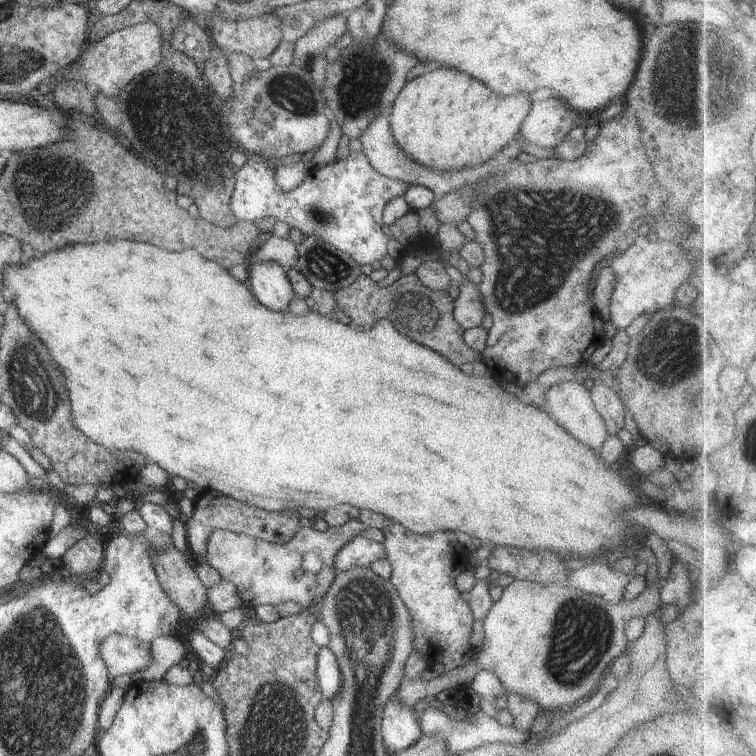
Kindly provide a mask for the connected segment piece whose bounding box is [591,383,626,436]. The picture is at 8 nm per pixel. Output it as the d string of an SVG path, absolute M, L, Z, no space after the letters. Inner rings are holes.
M595 384L591 390L596 412L606 421L609 427L609 436L620 431L624 425L626 408L620 396L607 384Z

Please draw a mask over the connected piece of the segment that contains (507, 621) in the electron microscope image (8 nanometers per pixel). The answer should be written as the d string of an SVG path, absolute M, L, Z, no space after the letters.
M664 580L657 586L646 586L631 602L622 600L613 604L604 598L572 589L570 584L542 585L532 581L514 581L503 588L501 598L493 602L482 621L485 640L477 650L478 669L494 671L504 684L507 695L515 693L527 697L539 706L540 711L557 711L573 703L581 703L588 699L602 672L609 670L616 658L628 652L627 623L635 617L648 617L662 606L659 598L662 582Z

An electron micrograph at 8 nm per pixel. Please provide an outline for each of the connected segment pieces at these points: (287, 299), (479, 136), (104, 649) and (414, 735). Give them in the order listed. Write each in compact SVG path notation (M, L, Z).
M276 262L249 263L248 286L260 304L288 312L295 299L295 293L287 278L287 270Z
M452 68L430 71L406 82L388 112L393 138L409 158L434 171L456 171L499 156L504 146L519 138L522 122L531 110L530 94L496 94Z
M114 634L101 645L101 656L113 680L121 675L132 675L152 663L150 644Z
M392 698L382 714L381 736L390 754L418 743L423 735L413 708L402 706Z

